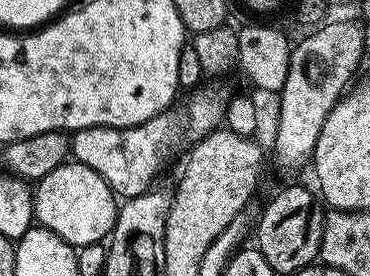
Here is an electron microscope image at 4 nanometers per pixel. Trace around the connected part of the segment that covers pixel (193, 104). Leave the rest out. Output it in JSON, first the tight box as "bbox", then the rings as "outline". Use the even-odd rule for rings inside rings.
{"bbox":[71,88,227,199],"outline":[[[205,88],[190,92],[185,102],[174,104],[145,125],[126,129],[91,127],[76,130],[71,137],[72,160],[91,167],[91,171],[99,171],[118,198],[128,199],[150,192],[154,188],[153,180],[172,159],[173,153],[188,150],[222,124],[227,112],[226,98]]]}

